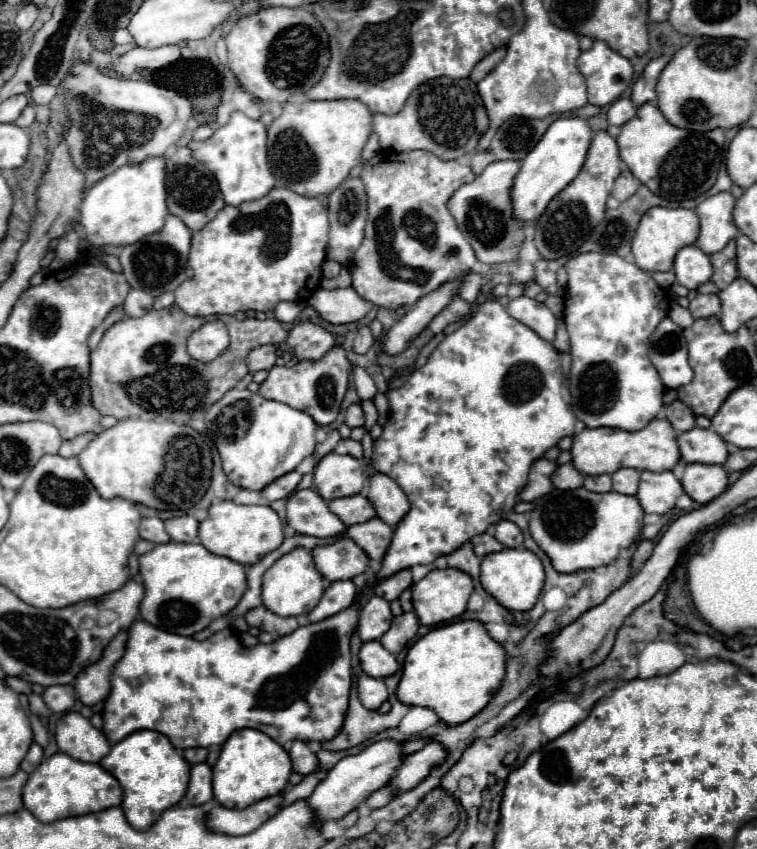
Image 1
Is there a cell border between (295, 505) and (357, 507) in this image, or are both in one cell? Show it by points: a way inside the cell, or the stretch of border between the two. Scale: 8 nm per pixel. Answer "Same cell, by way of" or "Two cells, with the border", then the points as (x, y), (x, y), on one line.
Two cells, with the border (328, 502), (329, 509), (335, 515), (338, 515), (348, 528)

